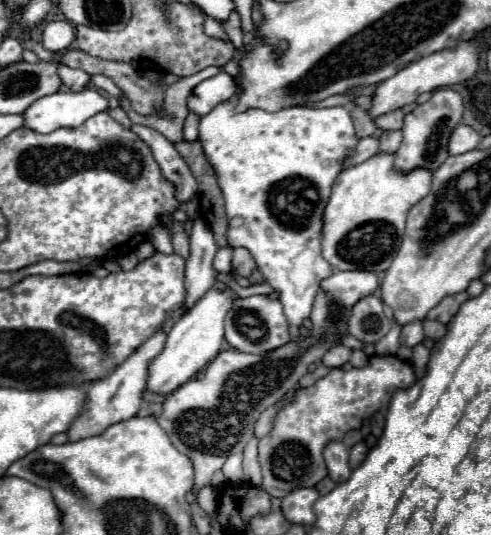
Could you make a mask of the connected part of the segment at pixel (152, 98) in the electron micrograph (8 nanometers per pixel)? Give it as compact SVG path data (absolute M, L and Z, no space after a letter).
M66 49L60 57L60 63L76 69L84 69L90 75L110 77L130 99L132 109L140 115L152 115L154 109L162 107L164 85L154 87L148 79L142 79L138 71L128 63L114 63L106 59L92 57L80 49Z

